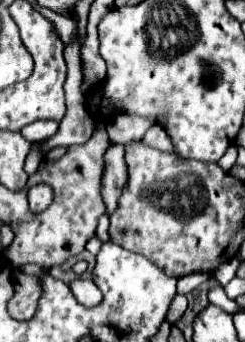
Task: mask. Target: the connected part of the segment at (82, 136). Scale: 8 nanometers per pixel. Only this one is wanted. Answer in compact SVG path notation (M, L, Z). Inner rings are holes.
M73 40L71 46L65 48L65 60L67 60L67 82L65 82L67 114L59 122L57 134L43 142L45 152L53 146L85 144L95 130L93 118L85 112L85 96L79 88L83 74L81 74L81 58L79 58L79 42L77 40Z

